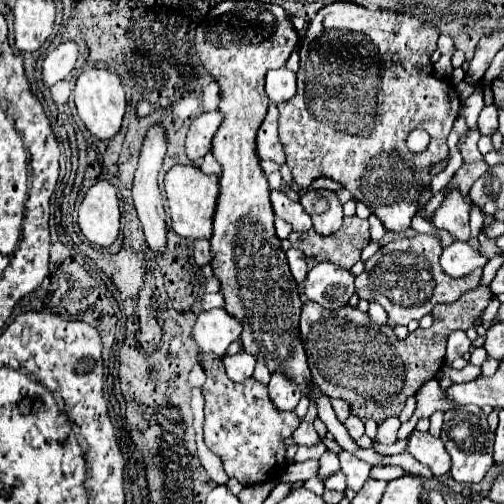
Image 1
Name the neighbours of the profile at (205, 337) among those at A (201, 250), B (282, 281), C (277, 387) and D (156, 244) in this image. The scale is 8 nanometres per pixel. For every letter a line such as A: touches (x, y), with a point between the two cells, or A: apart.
A: apart
B: touches (237, 319)
C: apart
D: apart

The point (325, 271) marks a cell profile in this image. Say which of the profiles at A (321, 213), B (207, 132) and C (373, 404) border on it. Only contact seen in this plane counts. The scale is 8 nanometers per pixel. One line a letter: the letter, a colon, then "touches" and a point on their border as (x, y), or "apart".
A: apart
B: apart
C: touches (325, 306)

